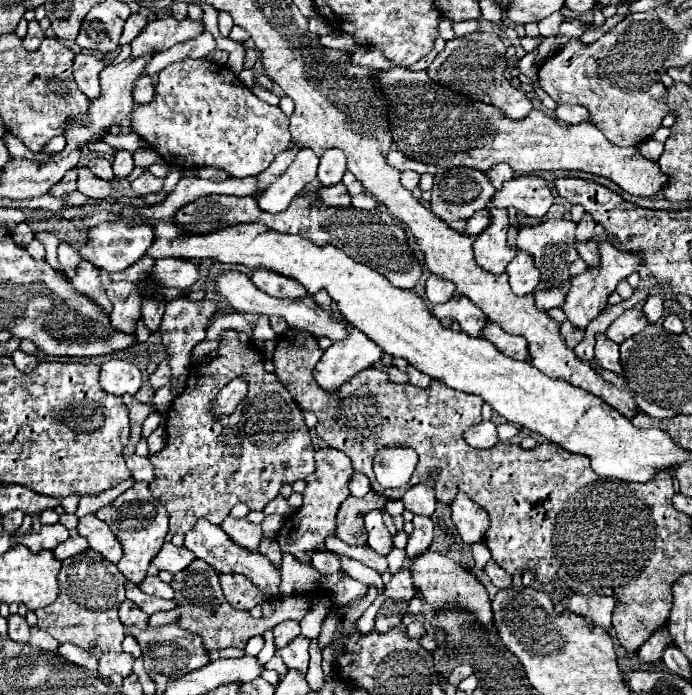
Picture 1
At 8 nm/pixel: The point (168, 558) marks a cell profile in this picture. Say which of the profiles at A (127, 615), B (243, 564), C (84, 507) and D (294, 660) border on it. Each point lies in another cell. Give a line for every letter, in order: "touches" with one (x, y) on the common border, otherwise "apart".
A: apart
B: touches (189, 550)
C: apart
D: apart

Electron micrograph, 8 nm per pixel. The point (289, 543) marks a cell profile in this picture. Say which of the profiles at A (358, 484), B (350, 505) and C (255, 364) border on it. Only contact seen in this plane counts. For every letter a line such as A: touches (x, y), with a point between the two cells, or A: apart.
A: touches (347, 483)
B: touches (337, 513)
C: touches (314, 466)

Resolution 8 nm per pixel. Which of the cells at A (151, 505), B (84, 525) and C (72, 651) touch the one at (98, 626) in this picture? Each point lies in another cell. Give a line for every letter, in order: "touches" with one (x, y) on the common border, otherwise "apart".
A: touches (121, 572)
B: touches (102, 555)
C: touches (85, 650)

